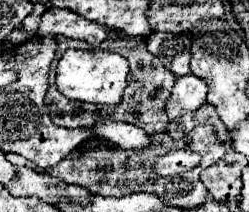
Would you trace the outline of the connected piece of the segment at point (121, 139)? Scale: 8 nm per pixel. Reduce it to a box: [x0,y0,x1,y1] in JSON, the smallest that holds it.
[94,122,152,152]

